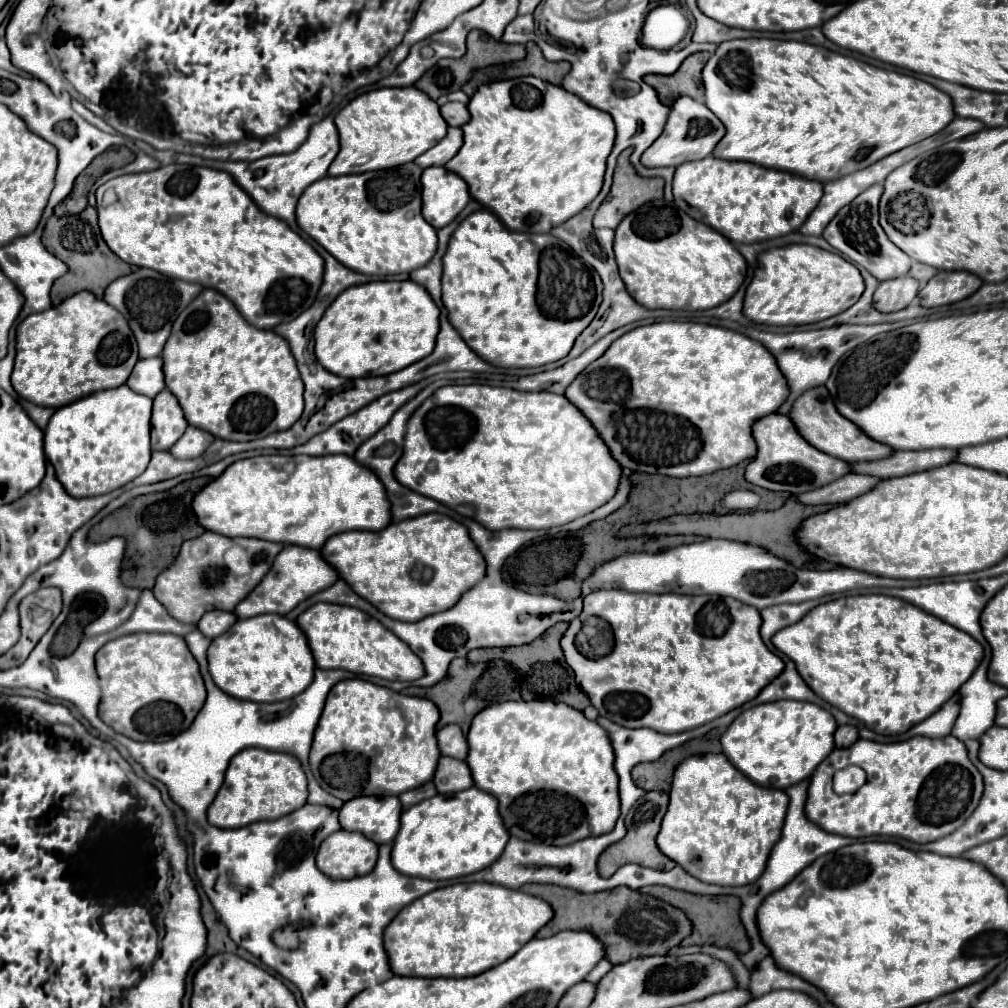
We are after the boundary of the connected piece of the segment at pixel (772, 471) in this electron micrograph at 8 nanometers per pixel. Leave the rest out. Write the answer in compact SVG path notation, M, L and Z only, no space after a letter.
M772 414L772 416L764 416L756 420L752 424L752 436L754 436L754 442L758 444L758 454L746 466L744 478L750 484L756 484L760 488L766 488L772 492L790 492L790 494L810 492L850 472L850 464L846 464L844 460L828 456L816 450L814 446L810 446L796 432L790 418L784 414Z

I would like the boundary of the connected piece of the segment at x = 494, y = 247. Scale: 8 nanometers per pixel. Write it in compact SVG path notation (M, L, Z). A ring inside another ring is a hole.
M478 210L459 224L450 238L442 264L444 264L441 279L442 302L448 310L450 324L454 324L454 328L460 332L466 344L470 344L470 348L474 348L474 352L478 352L482 360L494 366L534 368L564 358L574 346L574 340L580 336L586 324L592 322L598 310L596 290L588 266L582 264L580 258L572 256L564 242L550 234L530 234L530 232L526 234L506 230L502 222L488 210Z

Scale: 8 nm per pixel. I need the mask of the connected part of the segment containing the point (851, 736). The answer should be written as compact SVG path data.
M840 726L834 734L836 748L848 748L858 740L858 728L856 726Z

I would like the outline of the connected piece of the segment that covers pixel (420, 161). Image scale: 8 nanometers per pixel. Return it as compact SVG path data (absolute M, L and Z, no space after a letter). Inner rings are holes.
M448 128L448 134L436 146L432 146L428 152L418 156L414 162L420 168L444 166L460 150L460 146L462 146L462 130L460 128Z

